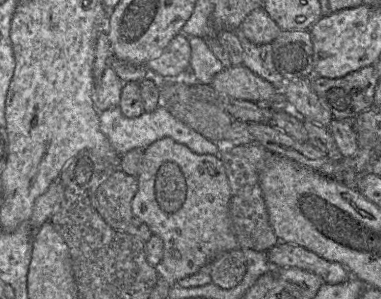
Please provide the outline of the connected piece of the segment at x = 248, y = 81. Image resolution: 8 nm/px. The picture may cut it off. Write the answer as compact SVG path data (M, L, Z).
M244 65L224 68L214 76L211 86L218 93L238 100L265 104L277 98L277 89Z

